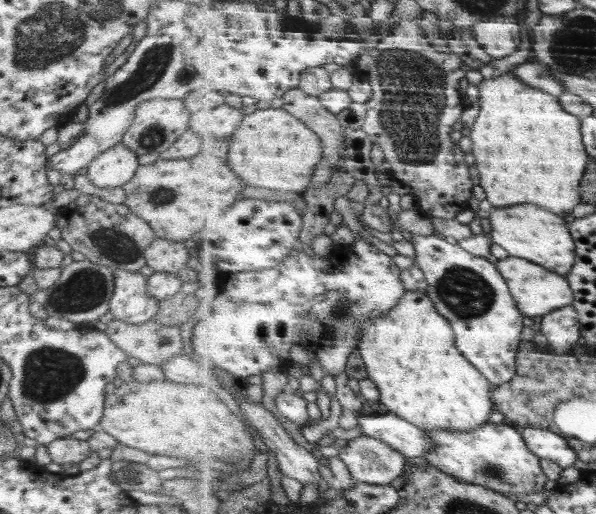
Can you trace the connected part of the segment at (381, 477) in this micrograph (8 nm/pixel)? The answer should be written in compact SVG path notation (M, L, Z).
M364 434L341 448L342 459L354 480L372 485L392 485L409 470L410 459L390 443Z

